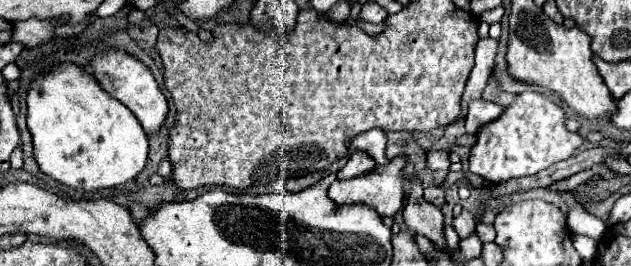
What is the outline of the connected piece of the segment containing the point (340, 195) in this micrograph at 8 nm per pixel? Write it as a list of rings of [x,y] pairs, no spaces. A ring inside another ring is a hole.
[[[400,155],[394,157],[390,161],[386,161],[384,165],[376,165],[374,171],[360,175],[356,179],[346,179],[346,181],[334,181],[328,187],[328,197],[334,201],[336,207],[344,207],[344,205],[370,205],[374,207],[382,217],[394,217],[398,213],[398,209],[404,205],[404,173],[402,169],[406,167],[408,157]]]

